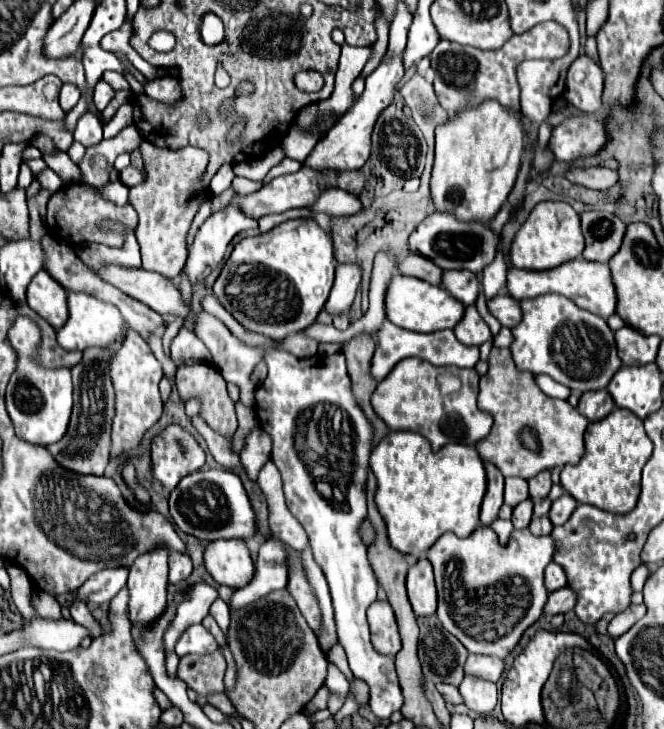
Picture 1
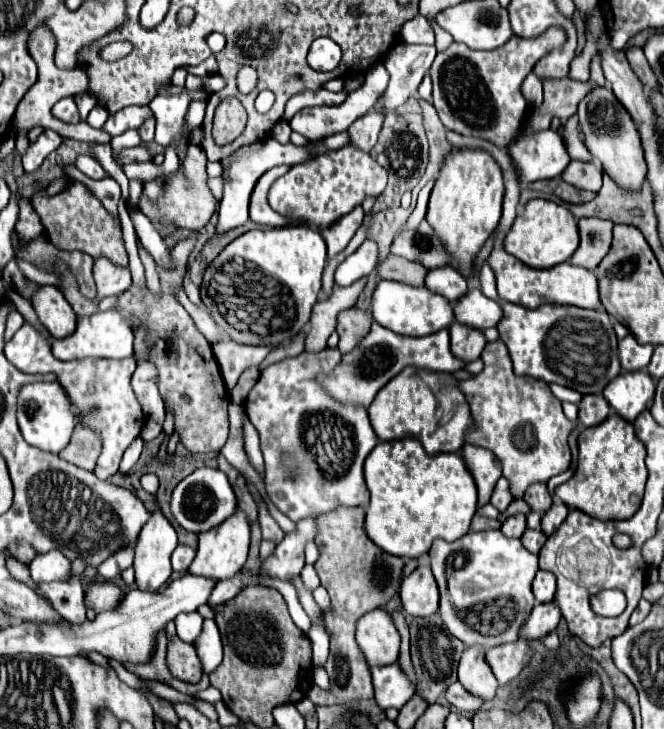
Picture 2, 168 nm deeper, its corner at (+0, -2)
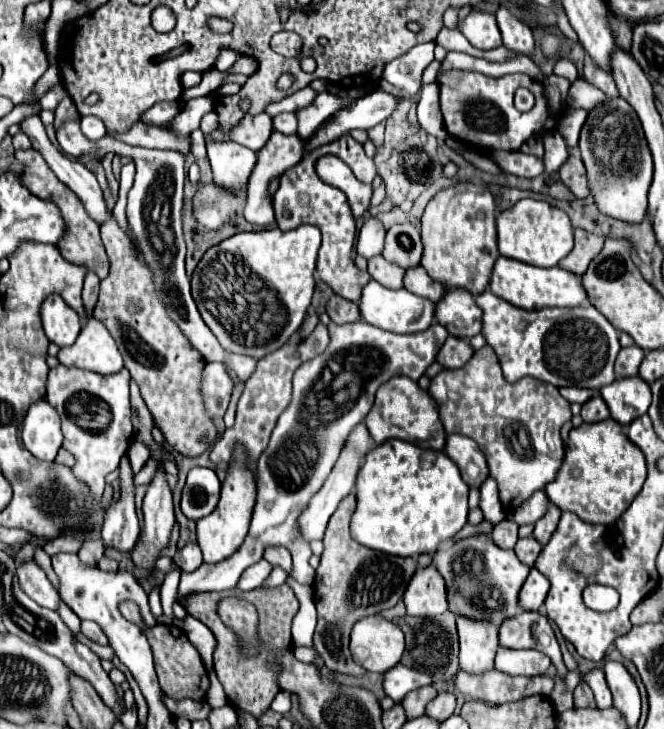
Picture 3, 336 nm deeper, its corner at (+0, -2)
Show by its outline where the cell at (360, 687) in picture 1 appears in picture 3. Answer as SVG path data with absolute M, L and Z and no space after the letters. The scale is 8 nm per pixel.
M346 495L334 515L330 517L324 535L324 553L314 577L314 605L318 611L318 625L314 631L314 649L324 659L326 667L338 673L364 675L348 651L350 629L356 621L392 609L404 595L418 563L412 557L394 557L380 551L370 551L350 537L350 517L356 509L356 497Z

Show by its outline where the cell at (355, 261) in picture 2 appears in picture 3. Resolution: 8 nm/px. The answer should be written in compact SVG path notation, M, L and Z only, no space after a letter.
M368 217L358 235L358 247L356 247L358 255L366 259L380 255L384 247L384 235L386 235L384 225L376 217Z

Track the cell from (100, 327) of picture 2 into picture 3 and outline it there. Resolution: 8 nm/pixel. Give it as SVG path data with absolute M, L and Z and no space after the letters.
M90 317L82 327L72 347L60 349L58 361L68 367L96 371L100 375L112 375L124 367L116 341L108 333L108 329L94 317Z

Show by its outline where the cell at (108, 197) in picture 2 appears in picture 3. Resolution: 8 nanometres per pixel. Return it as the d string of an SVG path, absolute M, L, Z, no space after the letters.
M114 217L102 225L102 241L110 261L110 273L100 281L94 319L100 319L116 339L124 357L124 367L140 385L142 399L166 443L186 457L196 457L208 451L218 437L200 399L200 377L206 361L168 317L164 305L156 297L150 269L138 253L130 249L130 241L120 231Z

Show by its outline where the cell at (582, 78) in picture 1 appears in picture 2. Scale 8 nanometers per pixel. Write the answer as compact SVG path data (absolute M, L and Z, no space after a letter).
M594 85L592 91L578 105L578 119L584 133L584 143L588 151L594 155L594 161L602 165L602 169L612 175L612 179L624 189L640 189L646 177L646 163L640 145L640 135L636 123L628 115L628 111L618 103L618 99L606 87Z

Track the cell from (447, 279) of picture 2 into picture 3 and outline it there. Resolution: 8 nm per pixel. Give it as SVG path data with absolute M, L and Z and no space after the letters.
M420 265L406 271L404 289L412 291L414 295L430 299L432 303L438 303L438 299L442 299L442 295L446 293L444 285L438 283L438 281L432 281L428 275L424 275L424 269Z

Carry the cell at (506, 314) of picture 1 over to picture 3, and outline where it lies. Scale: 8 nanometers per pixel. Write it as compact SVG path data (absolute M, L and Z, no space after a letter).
M448 291L438 303L436 303L436 321L448 329L450 335L469 340L470 337L478 335L482 329L482 311L476 305L472 293L468 291Z

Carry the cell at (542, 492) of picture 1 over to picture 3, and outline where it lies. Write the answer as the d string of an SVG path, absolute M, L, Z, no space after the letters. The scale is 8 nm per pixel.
M536 491L530 499L526 499L514 513L512 513L512 519L518 523L518 525L534 525L544 513L546 513L546 507L548 507L548 497L544 491Z

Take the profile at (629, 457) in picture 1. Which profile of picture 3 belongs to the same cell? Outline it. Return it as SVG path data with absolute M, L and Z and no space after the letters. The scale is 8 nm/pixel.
M614 419L582 423L568 433L566 453L556 479L544 487L548 499L560 509L576 513L582 521L612 525L640 493L646 479L646 459L642 451L624 435Z

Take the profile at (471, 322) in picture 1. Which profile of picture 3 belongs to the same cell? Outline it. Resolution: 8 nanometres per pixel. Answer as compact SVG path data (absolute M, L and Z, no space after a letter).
M448 337L444 347L438 351L436 361L444 367L444 369L460 369L468 363L468 359L472 357L472 347L468 345L468 341L458 339L458 337Z

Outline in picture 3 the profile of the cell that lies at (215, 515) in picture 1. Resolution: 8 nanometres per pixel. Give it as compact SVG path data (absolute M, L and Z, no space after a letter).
M194 467L182 489L182 513L188 519L200 519L216 509L220 499L220 481L208 467Z

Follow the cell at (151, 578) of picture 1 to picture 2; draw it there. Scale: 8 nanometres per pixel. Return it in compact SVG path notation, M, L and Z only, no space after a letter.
M154 511L150 521L142 527L136 543L134 571L136 587L140 591L154 593L170 579L170 555L176 549L176 545L176 529L160 511Z

